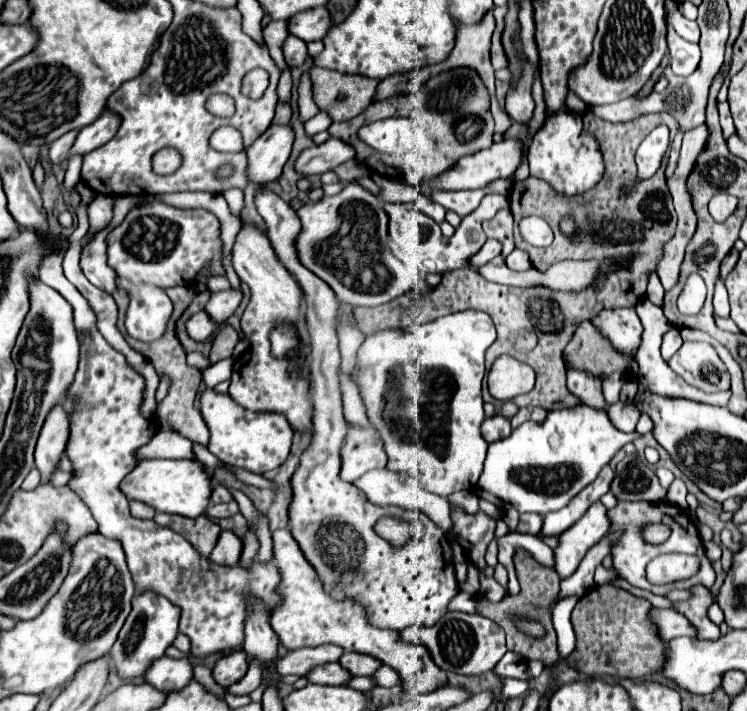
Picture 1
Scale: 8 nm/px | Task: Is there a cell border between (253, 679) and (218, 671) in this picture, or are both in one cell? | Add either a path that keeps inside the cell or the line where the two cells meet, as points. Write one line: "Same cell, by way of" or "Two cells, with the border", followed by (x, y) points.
Two cells, with the border (226, 689), (247, 675), (249, 671), (249, 658)

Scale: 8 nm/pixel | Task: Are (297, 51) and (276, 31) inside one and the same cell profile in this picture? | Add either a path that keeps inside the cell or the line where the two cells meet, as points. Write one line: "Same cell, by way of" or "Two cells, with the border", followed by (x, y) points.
Two cells, with the border (287, 66), (283, 54), (283, 48), (290, 34)

